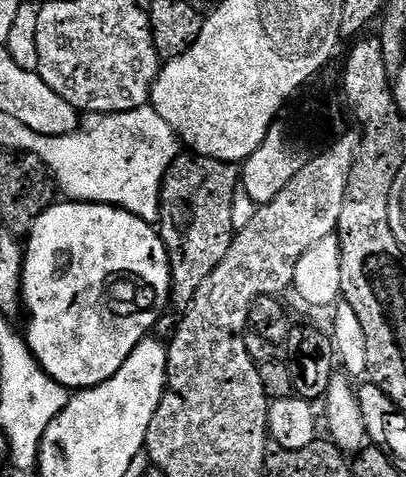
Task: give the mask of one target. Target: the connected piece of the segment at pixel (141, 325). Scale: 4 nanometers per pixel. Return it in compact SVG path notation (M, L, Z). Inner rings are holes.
M54 202L29 229L25 249L25 265L21 275L19 291L29 307L29 332L24 333L25 341L33 352L33 357L41 363L41 369L49 375L52 380L62 384L70 390L93 388L103 382L107 382L116 371L127 361L128 355L132 353L141 340L148 337L153 331L156 320L170 307L170 292L172 290L171 269L169 269L169 252L165 249L165 243L161 240L161 232L154 225L149 224L143 218L131 214L127 210L117 208L113 204L86 204L84 202Z

